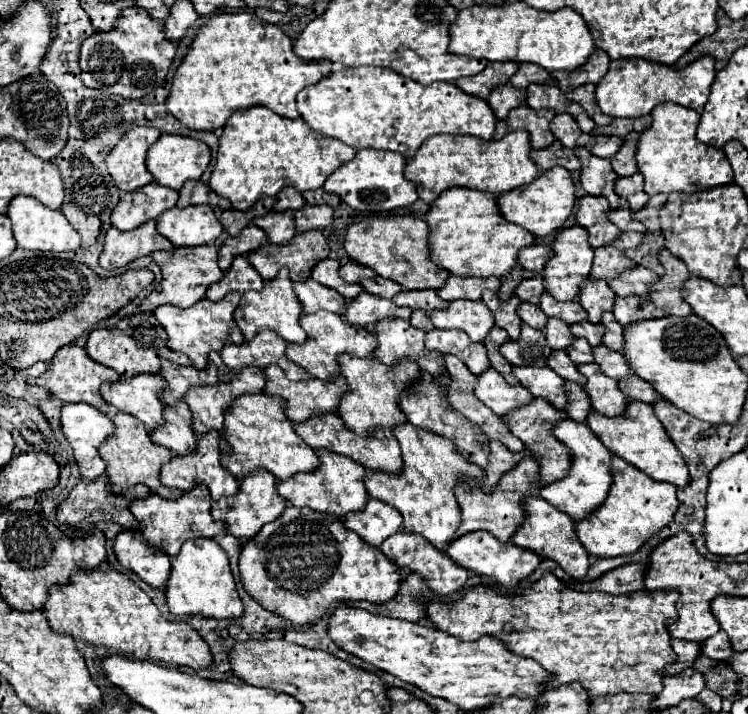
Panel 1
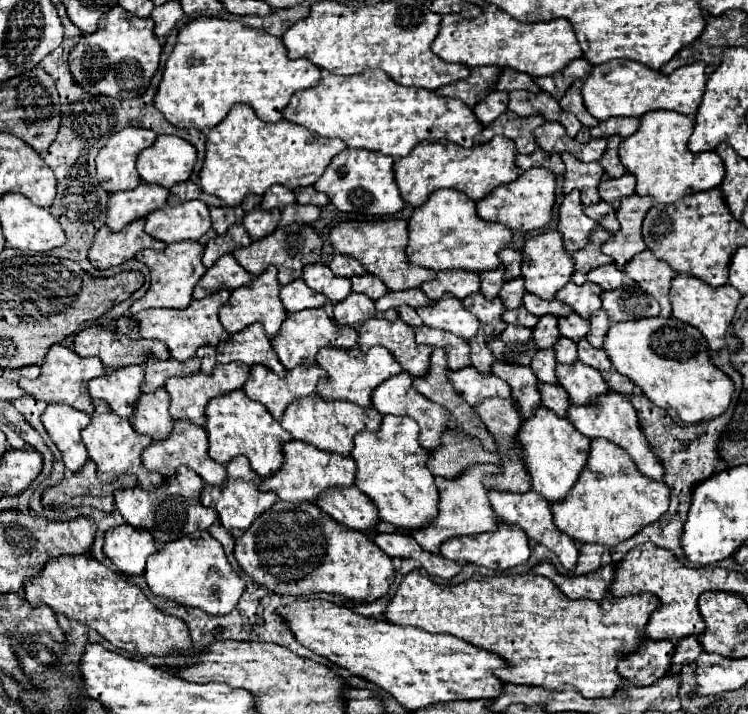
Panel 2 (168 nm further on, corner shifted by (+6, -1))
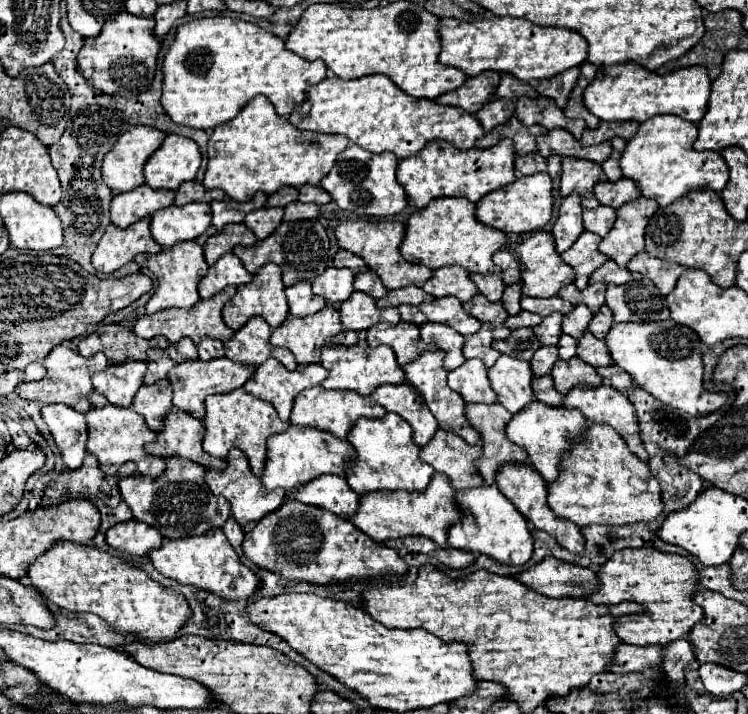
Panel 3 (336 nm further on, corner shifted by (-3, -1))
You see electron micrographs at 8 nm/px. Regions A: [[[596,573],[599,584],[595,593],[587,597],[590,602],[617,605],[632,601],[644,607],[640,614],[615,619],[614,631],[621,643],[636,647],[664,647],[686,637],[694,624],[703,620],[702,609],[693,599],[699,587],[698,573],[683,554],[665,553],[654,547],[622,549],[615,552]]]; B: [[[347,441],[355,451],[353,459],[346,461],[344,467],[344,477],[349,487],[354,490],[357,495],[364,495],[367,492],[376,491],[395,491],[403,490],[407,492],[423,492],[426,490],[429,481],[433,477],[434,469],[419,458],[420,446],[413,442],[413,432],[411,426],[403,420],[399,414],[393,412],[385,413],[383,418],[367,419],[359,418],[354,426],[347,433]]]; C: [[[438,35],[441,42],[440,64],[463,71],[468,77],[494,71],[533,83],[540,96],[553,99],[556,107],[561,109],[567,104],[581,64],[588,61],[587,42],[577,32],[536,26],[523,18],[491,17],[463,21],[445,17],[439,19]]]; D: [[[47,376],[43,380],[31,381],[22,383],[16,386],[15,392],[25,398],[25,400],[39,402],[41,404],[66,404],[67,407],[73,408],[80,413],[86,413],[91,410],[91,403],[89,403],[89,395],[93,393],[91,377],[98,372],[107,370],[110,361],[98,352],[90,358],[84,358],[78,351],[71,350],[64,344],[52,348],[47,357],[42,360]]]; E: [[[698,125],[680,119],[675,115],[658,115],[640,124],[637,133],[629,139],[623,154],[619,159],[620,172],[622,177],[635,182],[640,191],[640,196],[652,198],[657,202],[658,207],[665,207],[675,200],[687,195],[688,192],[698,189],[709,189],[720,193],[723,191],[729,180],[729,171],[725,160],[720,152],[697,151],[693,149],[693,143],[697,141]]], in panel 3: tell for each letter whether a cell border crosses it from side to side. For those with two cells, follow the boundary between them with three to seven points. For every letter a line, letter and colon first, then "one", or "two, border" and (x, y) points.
A: one
B: one
C: two, border (579, 67), (569, 67), (558, 74), (532, 82)
D: one
E: one

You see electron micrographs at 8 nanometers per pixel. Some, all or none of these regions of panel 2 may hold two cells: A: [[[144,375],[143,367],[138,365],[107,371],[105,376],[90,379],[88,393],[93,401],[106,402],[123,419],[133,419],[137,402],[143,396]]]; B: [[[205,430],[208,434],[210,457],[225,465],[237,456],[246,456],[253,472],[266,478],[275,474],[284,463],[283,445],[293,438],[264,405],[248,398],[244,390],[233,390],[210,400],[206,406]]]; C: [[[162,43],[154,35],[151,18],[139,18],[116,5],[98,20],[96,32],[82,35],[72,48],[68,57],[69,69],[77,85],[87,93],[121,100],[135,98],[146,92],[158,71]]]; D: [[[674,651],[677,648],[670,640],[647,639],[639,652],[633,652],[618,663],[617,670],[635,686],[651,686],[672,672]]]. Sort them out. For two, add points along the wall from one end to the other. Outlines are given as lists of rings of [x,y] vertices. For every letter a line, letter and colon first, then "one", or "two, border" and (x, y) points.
A: one
B: one
C: one
D: one

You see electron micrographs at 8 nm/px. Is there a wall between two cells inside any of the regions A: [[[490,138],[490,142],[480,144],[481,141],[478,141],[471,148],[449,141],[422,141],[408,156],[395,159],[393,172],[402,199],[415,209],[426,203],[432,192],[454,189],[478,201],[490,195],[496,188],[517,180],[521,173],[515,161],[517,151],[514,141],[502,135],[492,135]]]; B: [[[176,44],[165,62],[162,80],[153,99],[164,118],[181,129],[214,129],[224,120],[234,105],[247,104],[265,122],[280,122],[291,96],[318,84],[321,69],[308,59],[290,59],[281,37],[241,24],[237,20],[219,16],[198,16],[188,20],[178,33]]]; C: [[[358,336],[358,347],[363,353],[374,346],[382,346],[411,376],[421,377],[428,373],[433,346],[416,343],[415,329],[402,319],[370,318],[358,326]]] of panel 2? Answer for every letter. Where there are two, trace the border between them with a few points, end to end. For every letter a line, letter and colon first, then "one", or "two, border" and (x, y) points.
A: one
B: one
C: one

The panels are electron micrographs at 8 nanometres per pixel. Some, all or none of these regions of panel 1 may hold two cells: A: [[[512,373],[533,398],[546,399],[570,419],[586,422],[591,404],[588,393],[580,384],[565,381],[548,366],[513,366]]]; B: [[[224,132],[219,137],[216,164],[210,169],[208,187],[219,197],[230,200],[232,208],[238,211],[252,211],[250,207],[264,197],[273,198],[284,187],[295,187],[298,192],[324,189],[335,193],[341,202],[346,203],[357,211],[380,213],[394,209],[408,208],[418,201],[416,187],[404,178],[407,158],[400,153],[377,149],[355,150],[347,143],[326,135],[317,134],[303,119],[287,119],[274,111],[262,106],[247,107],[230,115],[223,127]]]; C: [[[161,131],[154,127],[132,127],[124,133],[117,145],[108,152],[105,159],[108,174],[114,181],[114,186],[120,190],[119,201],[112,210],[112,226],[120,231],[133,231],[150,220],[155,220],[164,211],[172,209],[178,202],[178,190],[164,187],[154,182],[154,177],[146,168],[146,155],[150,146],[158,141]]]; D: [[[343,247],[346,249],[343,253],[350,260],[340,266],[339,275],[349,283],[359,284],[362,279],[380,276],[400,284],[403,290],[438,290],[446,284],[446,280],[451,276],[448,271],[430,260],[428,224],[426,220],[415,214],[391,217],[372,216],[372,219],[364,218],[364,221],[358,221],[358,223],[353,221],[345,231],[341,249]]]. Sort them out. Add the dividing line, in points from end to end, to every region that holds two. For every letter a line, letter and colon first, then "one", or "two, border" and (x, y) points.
A: two, border (565, 381), (564, 390), (567, 402), (563, 410)
B: two, border (357, 150), (351, 158), (345, 163), (340, 164), (325, 179), (322, 187)
C: two, border (153, 182), (148, 182), (132, 191), (121, 192)
D: two, border (350, 260), (355, 260), (365, 266), (369, 266), (377, 275)

